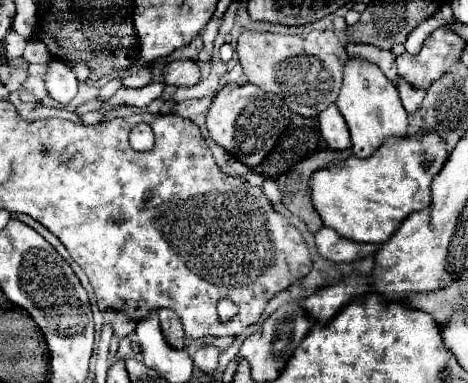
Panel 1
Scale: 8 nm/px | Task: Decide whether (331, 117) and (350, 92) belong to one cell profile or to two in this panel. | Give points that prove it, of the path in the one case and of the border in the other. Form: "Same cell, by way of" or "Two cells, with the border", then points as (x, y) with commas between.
Two cells, with the border (337, 102), (337, 107), (349, 128), (352, 143), (351, 149)

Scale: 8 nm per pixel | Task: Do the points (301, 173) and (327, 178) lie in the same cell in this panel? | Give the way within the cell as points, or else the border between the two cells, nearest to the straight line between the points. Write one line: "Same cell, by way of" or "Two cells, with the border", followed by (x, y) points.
Two cells, with the border (324, 226), (323, 220), (312, 206), (310, 188), (312, 176), (317, 171), (326, 169), (331, 164), (340, 163), (348, 158), (348, 156), (353, 155)

